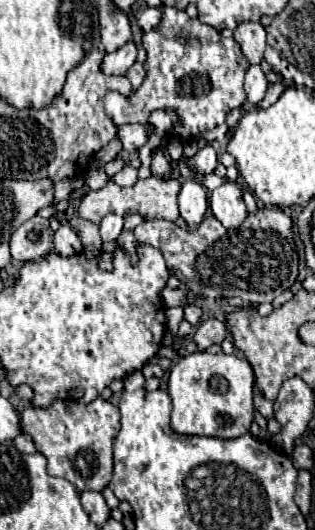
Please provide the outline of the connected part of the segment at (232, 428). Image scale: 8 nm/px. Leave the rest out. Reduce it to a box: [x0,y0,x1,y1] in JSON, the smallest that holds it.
[169,351,253,439]

